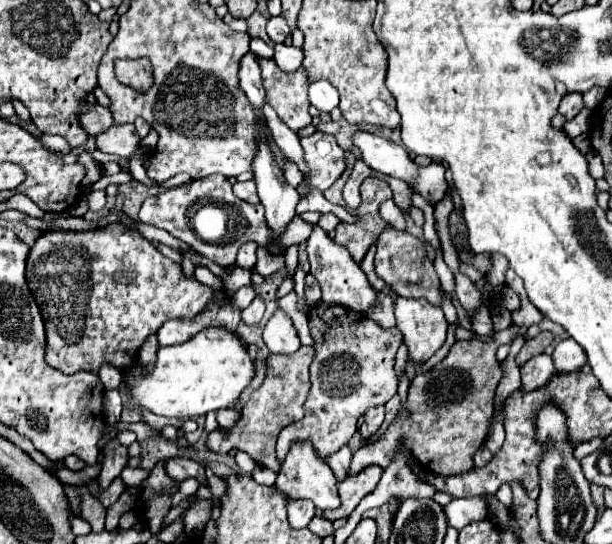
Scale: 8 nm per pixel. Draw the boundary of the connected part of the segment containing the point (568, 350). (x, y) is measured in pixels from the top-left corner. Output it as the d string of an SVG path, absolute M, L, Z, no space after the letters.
M567 338L555 346L553 362L557 372L573 372L575 368L581 368L587 362L587 358L581 346L573 338Z

